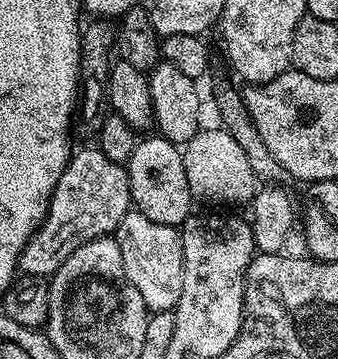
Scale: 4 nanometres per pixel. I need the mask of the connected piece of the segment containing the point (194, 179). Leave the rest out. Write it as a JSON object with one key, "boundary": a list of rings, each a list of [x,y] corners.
{"boundary":[[[200,129],[182,148],[182,153],[185,177],[189,181],[189,189],[196,200],[204,199],[207,203],[243,203],[243,205],[247,205],[254,199],[257,180],[253,169],[249,169],[249,157],[245,157],[241,145],[237,145],[237,141],[233,141],[233,137],[227,131]]]}

